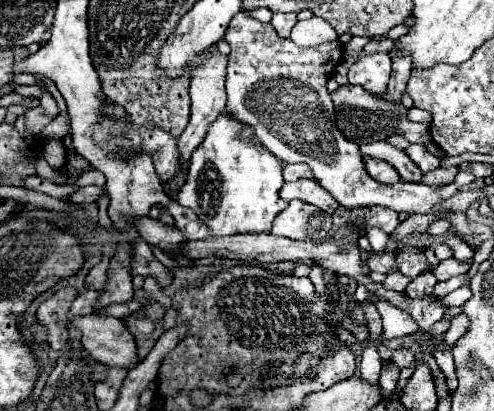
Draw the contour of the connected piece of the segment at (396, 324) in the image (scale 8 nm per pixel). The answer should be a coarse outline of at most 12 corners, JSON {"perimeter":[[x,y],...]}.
{"perimeter":[[374,295],[368,299],[376,305],[384,339],[412,335],[418,329],[404,309],[388,305]]}

